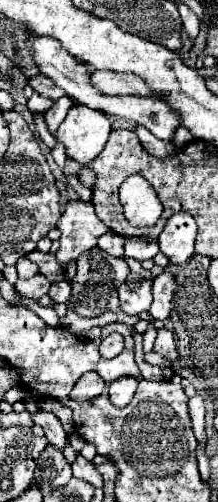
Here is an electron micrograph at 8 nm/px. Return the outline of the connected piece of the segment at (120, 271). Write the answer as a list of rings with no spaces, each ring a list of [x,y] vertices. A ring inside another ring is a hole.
[[[91,248],[89,252],[85,252],[85,256],[81,256],[81,260],[77,260],[77,276],[71,280],[71,306],[83,318],[99,316],[105,310],[117,310],[117,288],[127,278],[127,274],[129,266],[123,258],[113,258],[107,252],[101,252],[99,248]]]

